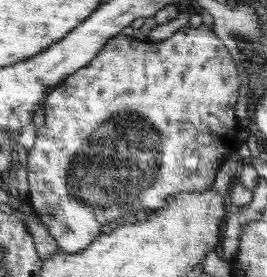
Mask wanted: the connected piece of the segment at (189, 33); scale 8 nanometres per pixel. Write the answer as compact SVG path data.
M205 24L199 28L186 27L178 30L169 38L159 42L142 42L131 36L119 33L111 38L110 60L120 64L134 64L134 66L106 66L106 45L99 51L99 55L91 61L85 69L80 69L80 74L71 74L64 86L57 85L48 93L44 102L44 126L36 128L36 139L34 145L28 151L28 163L26 170L27 188L24 194L27 195L35 214L48 227L50 234L54 237L56 244L64 253L76 254L88 248L102 234L102 224L112 224L112 220L120 220L120 216L129 214L136 210L153 212L162 209L167 205L168 198L178 193L202 192L212 186L220 164L228 154L237 152L241 143L238 141L240 128L236 126L234 110L238 100L238 70L232 62L232 56L224 48L226 44L218 46L218 36L210 32Z

